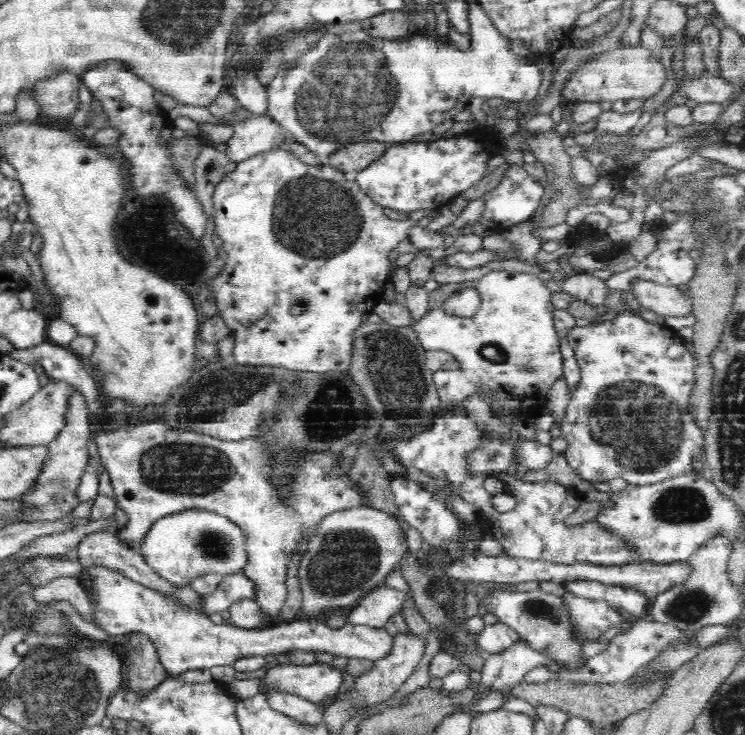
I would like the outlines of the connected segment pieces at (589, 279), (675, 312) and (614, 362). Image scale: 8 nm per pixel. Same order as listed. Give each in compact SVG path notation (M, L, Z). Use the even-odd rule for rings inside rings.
M586 273L576 275L562 282L564 294L568 294L574 301L580 300L588 304L590 308L600 308L605 306L606 297L609 294L606 282Z
M638 281L631 286L632 293L636 295L639 303L646 310L652 311L664 318L688 318L694 315L693 301L687 292L678 285L662 285L649 281Z
M636 310L618 312L610 321L600 324L589 324L584 327L574 327L568 334L568 342L574 351L576 364L580 370L581 381L566 408L564 418L561 419L561 436L567 440L568 448L564 453L570 466L588 482L606 482L614 478L624 478L630 485L651 485L670 480L701 469L704 450L704 432L698 430L688 412L689 396L694 386L693 356L686 350L685 341L678 331L644 320Z

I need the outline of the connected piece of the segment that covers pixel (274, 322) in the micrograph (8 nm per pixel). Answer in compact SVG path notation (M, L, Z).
M280 148L274 152L258 154L245 161L236 162L236 169L225 174L220 182L216 183L213 192L212 204L215 208L216 234L223 243L223 249L228 254L226 270L218 283L214 284L216 293L217 311L227 323L228 328L234 334L234 348L231 359L244 366L269 366L292 370L296 373L305 372L328 372L328 370L346 370L350 364L350 339L352 331L363 323L362 316L372 312L382 297L384 286L391 281L395 274L396 265L388 260L389 253L398 244L408 238L413 229L418 227L422 220L438 220L444 214L440 209L424 209L410 212L406 220L393 220L384 214L383 206L374 202L354 181L331 166L324 168L310 168L294 158L287 150Z

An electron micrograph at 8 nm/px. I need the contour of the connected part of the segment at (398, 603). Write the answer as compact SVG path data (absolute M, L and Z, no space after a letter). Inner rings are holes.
M382 586L364 596L358 606L344 614L347 622L385 630L386 622L394 614L402 614L402 606L408 602L408 592Z

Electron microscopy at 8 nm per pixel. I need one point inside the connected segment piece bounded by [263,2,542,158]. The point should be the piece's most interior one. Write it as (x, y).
(348, 88)

